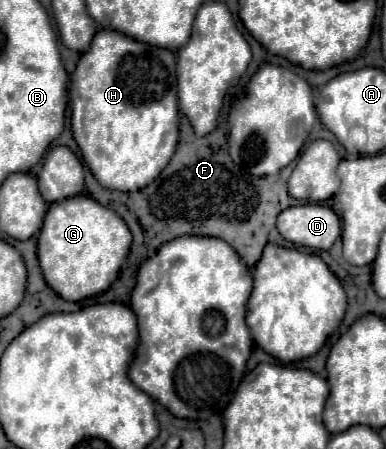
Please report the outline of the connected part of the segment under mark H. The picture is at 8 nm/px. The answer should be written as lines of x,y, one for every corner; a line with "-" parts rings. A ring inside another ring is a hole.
99,30
71,76
71,130
84,164
103,188
135,192
149,186
175,154
179,140
179,106
175,54
149,46
115,30

